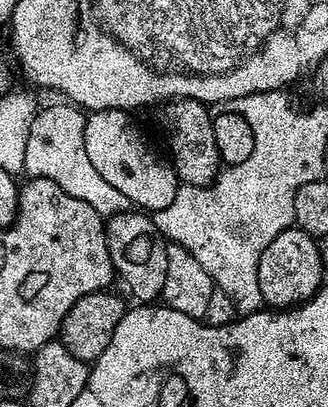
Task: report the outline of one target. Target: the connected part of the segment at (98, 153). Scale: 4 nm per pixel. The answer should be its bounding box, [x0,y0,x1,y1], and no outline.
[84,107,176,213]

